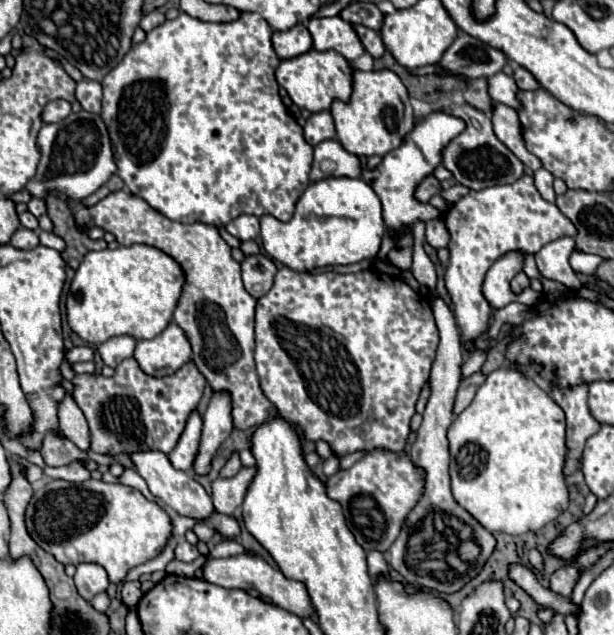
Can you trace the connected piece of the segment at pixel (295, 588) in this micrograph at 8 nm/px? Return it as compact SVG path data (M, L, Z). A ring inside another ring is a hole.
M247 552L243 554L237 554L237 556L229 556L229 558L209 558L205 564L203 564L203 572L199 576L201 580L205 582L211 582L215 586L221 586L221 588L241 588L241 590L257 590L261 592L263 596L271 598L271 602L287 612L293 612L297 616L311 616L313 612L313 606L309 602L309 594L305 590L305 584L297 582L297 580L289 580L281 574L281 570L275 570L271 568L263 558L259 556L251 556Z

